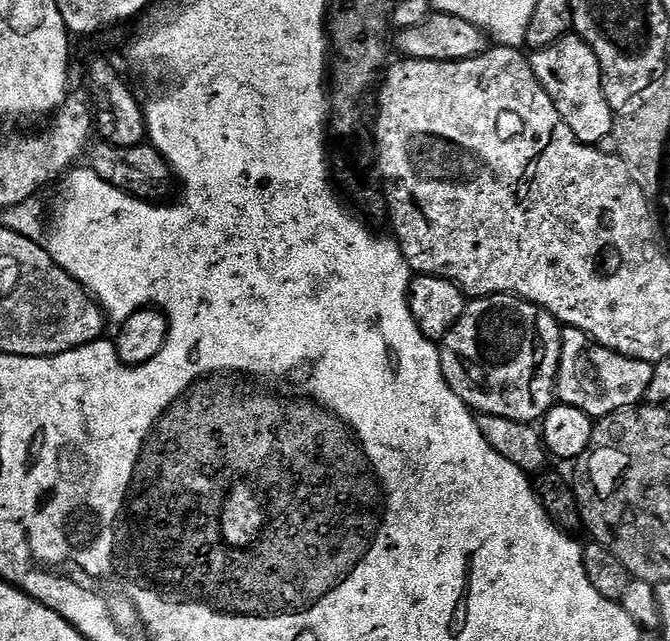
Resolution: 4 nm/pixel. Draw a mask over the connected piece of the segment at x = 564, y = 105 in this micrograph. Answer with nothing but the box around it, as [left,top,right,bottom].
[530,34,614,146]

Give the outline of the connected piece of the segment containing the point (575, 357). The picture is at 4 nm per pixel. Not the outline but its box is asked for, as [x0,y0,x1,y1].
[556,330,654,418]

